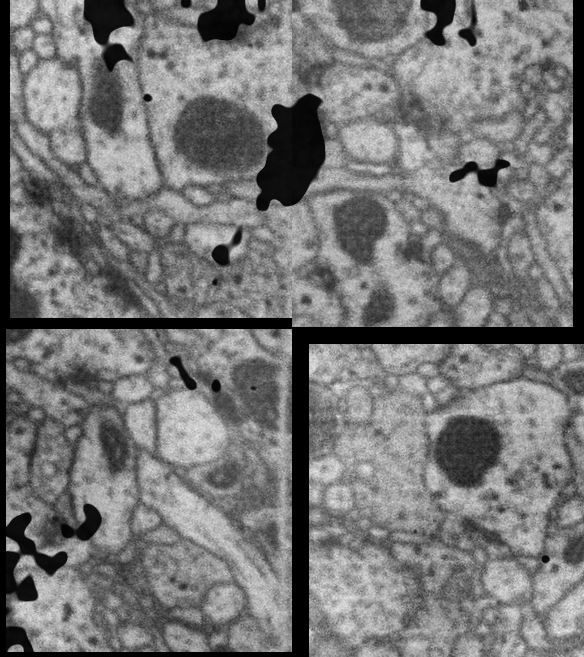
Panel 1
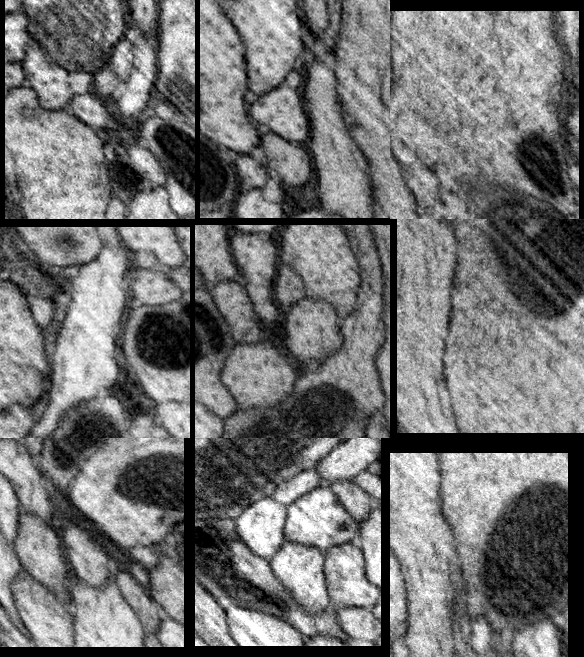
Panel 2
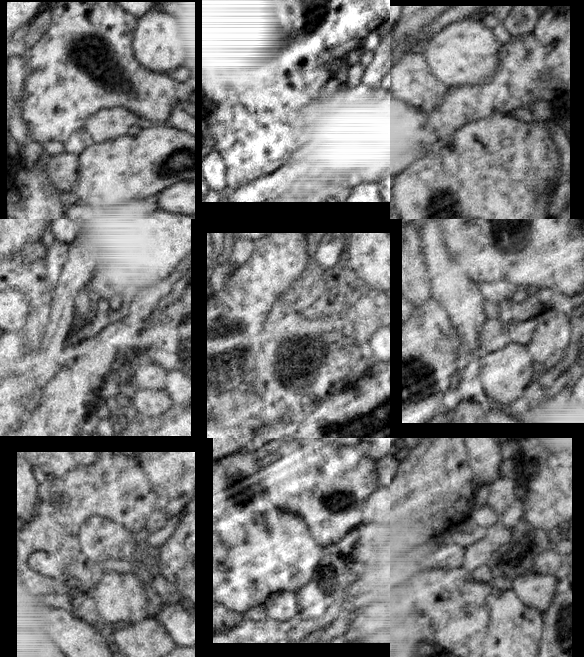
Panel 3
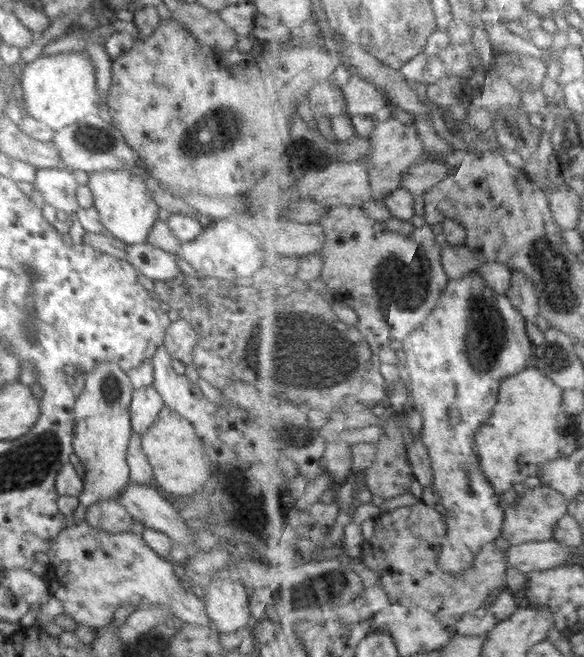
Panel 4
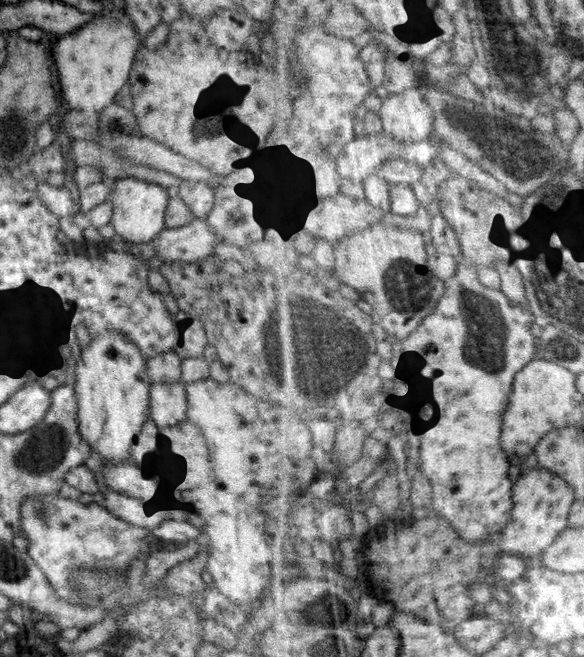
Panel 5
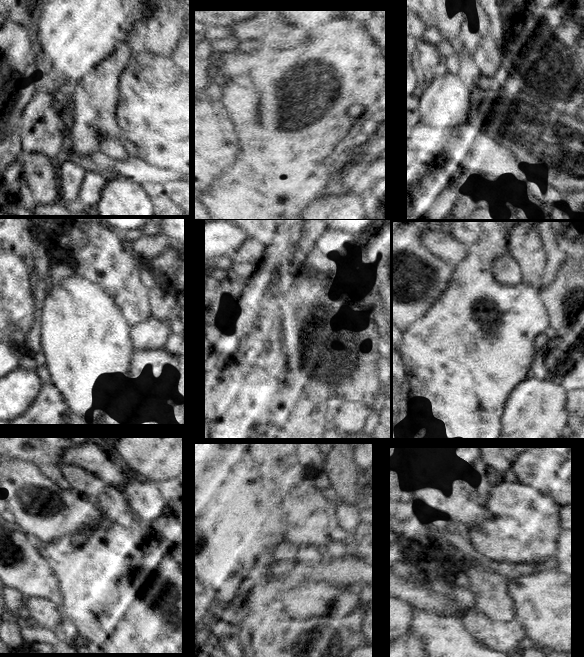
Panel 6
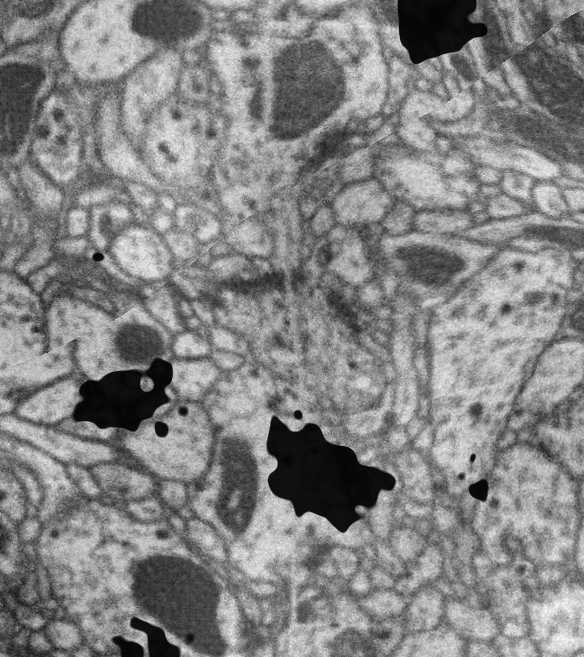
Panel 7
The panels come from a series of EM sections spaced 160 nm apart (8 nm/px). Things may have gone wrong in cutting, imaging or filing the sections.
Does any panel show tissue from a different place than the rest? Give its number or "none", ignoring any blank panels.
2

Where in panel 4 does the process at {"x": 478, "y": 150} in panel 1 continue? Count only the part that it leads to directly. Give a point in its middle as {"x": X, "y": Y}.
{"x": 423, "y": 175}

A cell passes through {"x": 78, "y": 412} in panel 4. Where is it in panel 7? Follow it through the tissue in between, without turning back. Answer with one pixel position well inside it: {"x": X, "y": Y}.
{"x": 118, "y": 338}

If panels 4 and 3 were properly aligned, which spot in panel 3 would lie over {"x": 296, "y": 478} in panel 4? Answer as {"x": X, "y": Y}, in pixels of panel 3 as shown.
{"x": 152, "y": 363}

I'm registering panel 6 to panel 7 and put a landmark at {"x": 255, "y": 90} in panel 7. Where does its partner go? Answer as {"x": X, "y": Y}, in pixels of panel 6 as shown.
{"x": 254, "y": 101}

